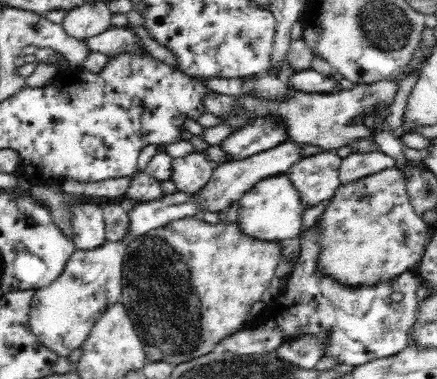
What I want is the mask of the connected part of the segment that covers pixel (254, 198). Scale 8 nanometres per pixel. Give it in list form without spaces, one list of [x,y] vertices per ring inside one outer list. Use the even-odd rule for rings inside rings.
[[[279,174],[261,179],[238,201],[238,219],[242,233],[266,243],[293,241],[301,233],[302,206],[298,193],[294,191],[288,176]]]

